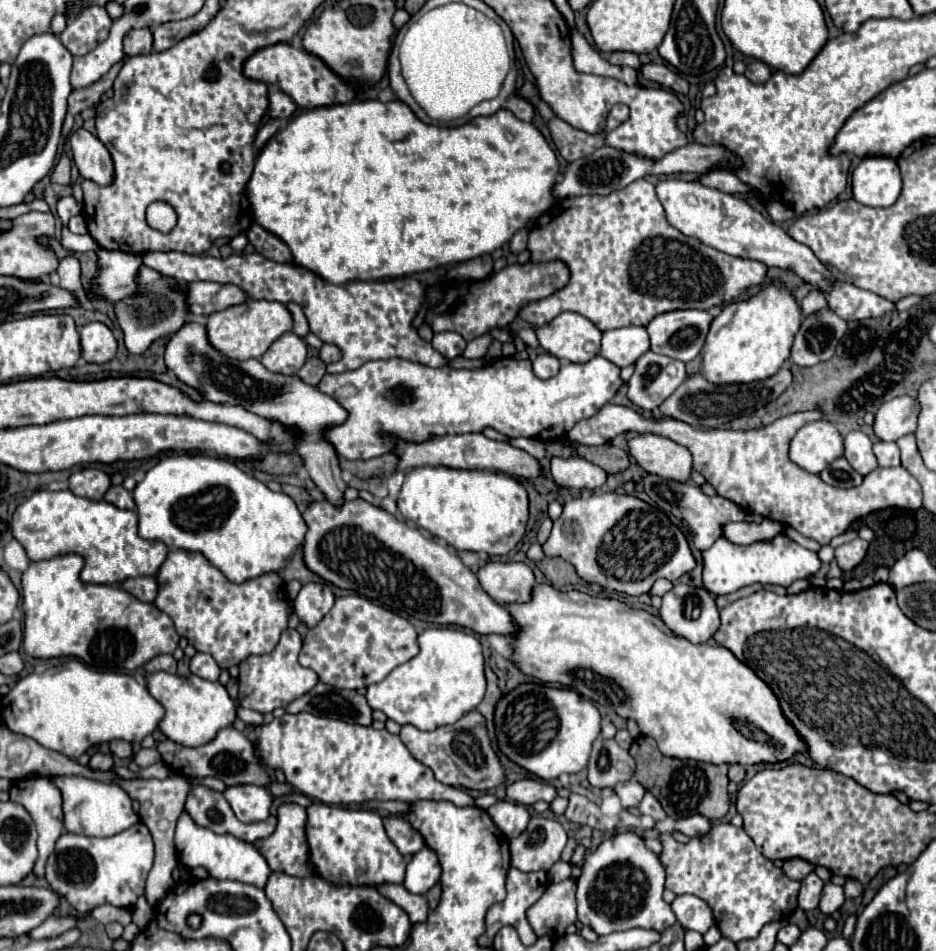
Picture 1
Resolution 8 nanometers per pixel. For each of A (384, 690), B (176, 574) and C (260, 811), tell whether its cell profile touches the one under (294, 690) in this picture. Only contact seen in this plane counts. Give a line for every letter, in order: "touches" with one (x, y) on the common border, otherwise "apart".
A: apart
B: touches (266, 653)
C: apart

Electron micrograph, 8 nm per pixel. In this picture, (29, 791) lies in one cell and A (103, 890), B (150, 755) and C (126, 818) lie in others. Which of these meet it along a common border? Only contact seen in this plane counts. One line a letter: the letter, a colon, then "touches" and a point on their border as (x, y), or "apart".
A: touches (51, 854)
B: apart
C: touches (62, 802)

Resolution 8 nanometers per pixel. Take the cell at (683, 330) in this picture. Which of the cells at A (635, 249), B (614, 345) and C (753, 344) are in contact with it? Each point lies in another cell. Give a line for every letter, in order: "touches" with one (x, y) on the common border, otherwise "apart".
A: touches (675, 309)
B: touches (648, 336)
C: touches (706, 333)

